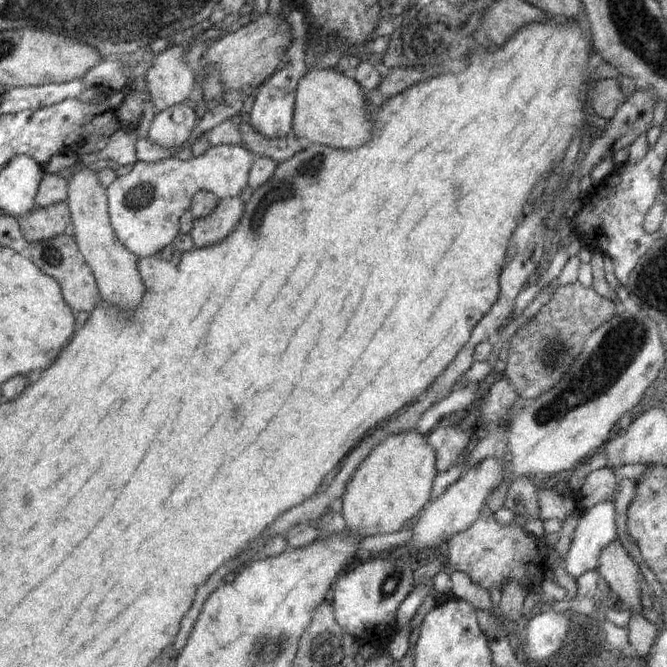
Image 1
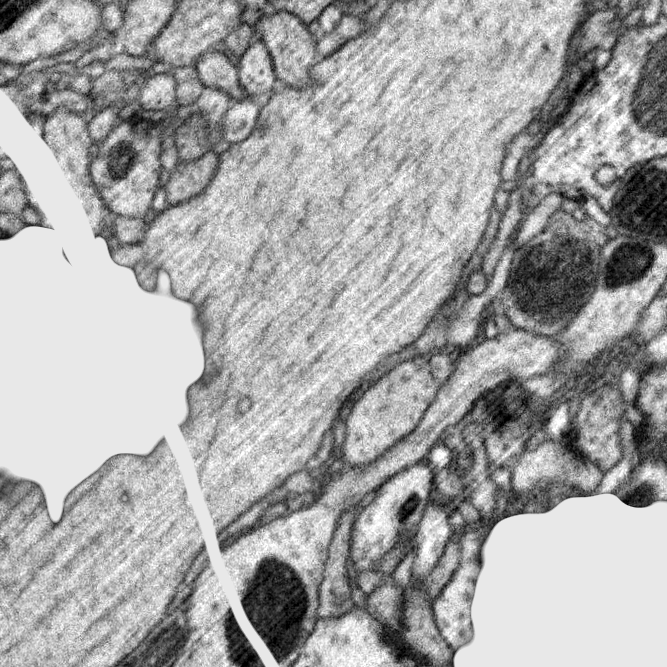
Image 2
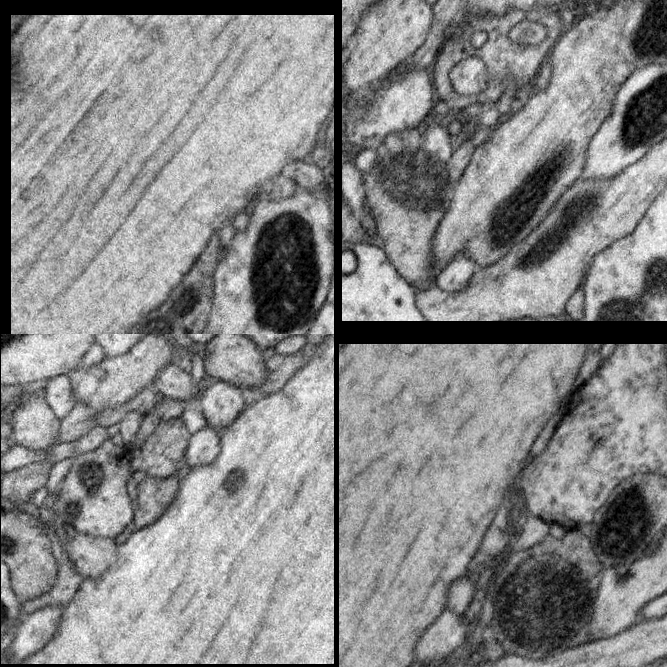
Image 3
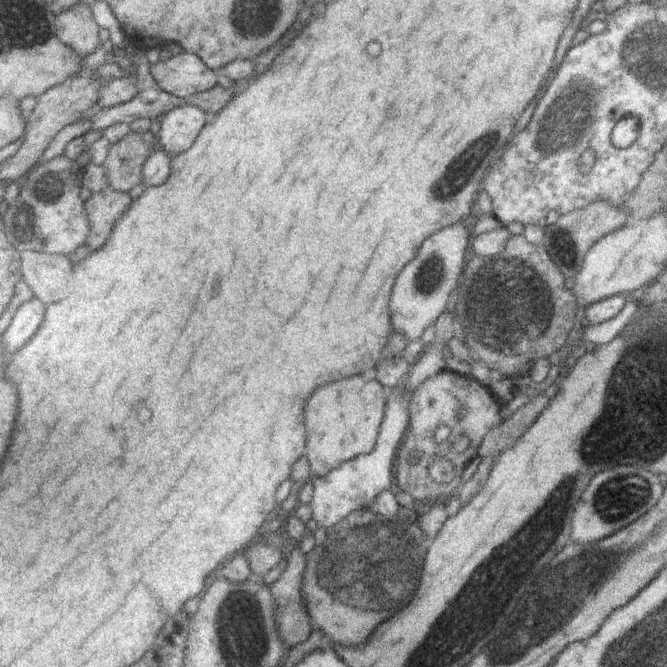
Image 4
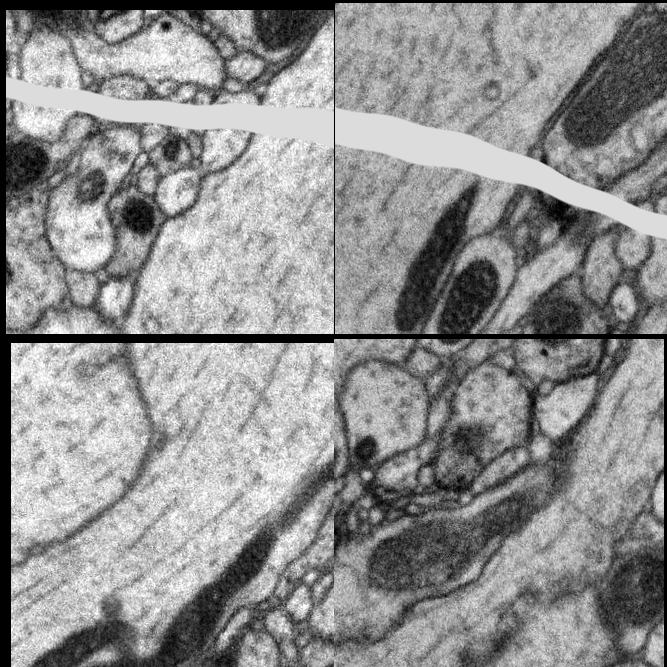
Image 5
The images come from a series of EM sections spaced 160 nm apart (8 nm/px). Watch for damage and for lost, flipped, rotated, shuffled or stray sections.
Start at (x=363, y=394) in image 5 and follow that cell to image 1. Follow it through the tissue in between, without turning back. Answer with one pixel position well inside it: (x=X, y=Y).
(x=394, y=482)

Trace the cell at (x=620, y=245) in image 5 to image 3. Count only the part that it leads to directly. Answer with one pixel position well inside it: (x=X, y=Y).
(x=625, y=590)

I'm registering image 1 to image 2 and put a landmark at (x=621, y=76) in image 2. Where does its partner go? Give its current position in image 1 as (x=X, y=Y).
(x=659, y=142)

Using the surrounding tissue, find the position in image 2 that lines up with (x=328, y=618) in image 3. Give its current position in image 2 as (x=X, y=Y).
(x=343, y=304)

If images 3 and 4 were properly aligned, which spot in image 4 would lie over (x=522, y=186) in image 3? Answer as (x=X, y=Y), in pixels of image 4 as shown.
(x=478, y=579)

